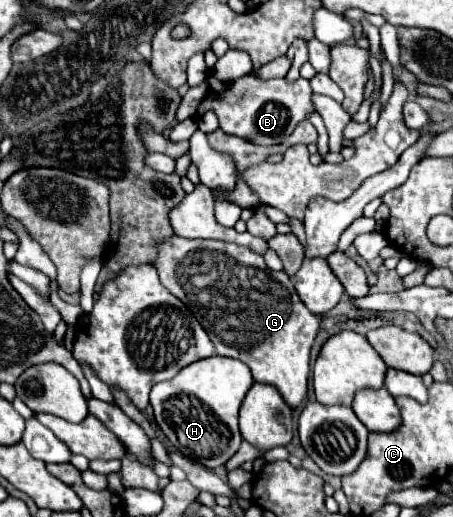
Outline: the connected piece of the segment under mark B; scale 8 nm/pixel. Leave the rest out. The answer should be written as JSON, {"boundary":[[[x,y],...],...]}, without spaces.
{"boundary":[[[250,72],[238,80],[220,82],[212,74],[208,74],[204,82],[184,94],[176,118],[178,122],[184,122],[186,118],[200,118],[208,110],[212,110],[226,134],[240,136],[258,146],[274,146],[290,136],[294,128],[302,120],[306,120],[310,112],[316,110],[312,104],[312,94],[314,92],[310,88],[310,82],[304,78],[296,82],[288,82],[286,78],[262,80],[254,72]]]}

